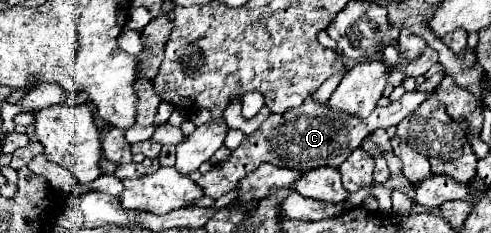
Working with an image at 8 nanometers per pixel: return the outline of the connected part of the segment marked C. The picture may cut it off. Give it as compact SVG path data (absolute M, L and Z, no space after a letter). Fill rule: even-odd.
M413 91L405 93L399 101L389 103L387 107L375 107L373 113L367 119L343 115L339 111L331 111L325 105L319 105L313 97L307 97L307 101L295 109L287 111L285 115L271 115L255 133L247 135L243 143L231 153L231 157L223 163L217 163L209 173L205 173L197 183L205 189L205 193L213 199L219 199L221 195L229 193L237 183L245 177L245 173L251 173L259 167L259 163L273 163L279 167L295 167L295 169L315 169L321 165L339 167L353 149L361 145L361 141L375 129L389 129L397 125L401 119L405 119L409 113L417 109L419 103L423 103L429 93Z

